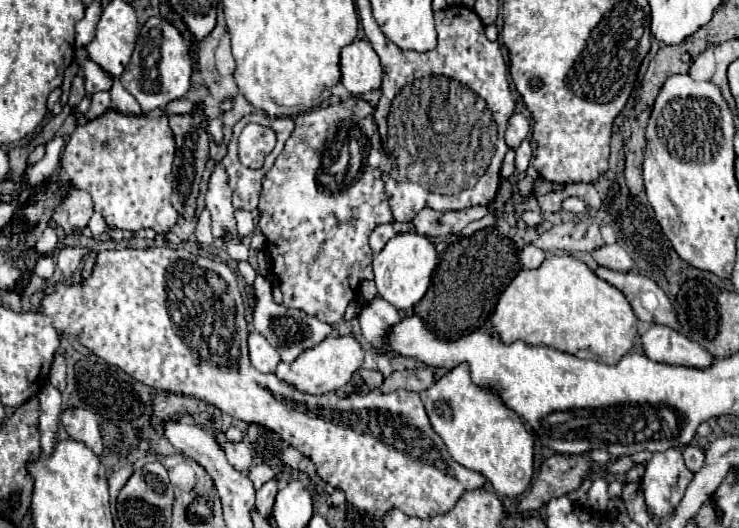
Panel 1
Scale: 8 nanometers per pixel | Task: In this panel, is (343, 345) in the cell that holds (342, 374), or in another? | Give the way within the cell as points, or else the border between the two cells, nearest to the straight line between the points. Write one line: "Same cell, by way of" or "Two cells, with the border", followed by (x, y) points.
Same cell, by way of (345, 360)

